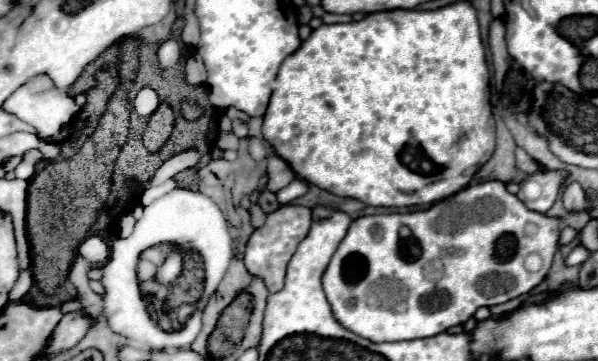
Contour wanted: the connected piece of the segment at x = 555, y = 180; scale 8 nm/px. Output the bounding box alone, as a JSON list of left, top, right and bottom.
[518,170,566,212]

